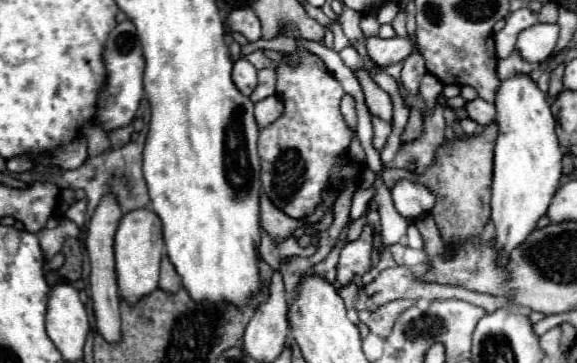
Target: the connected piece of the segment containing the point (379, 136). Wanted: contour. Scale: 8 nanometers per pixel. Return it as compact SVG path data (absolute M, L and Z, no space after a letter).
M372 115L372 125L374 139L377 139L377 143L380 143L379 148L377 148L380 152L384 148L384 143L386 143L388 135L390 135L390 123L384 121L384 119L380 119L380 117L376 117L376 115Z

